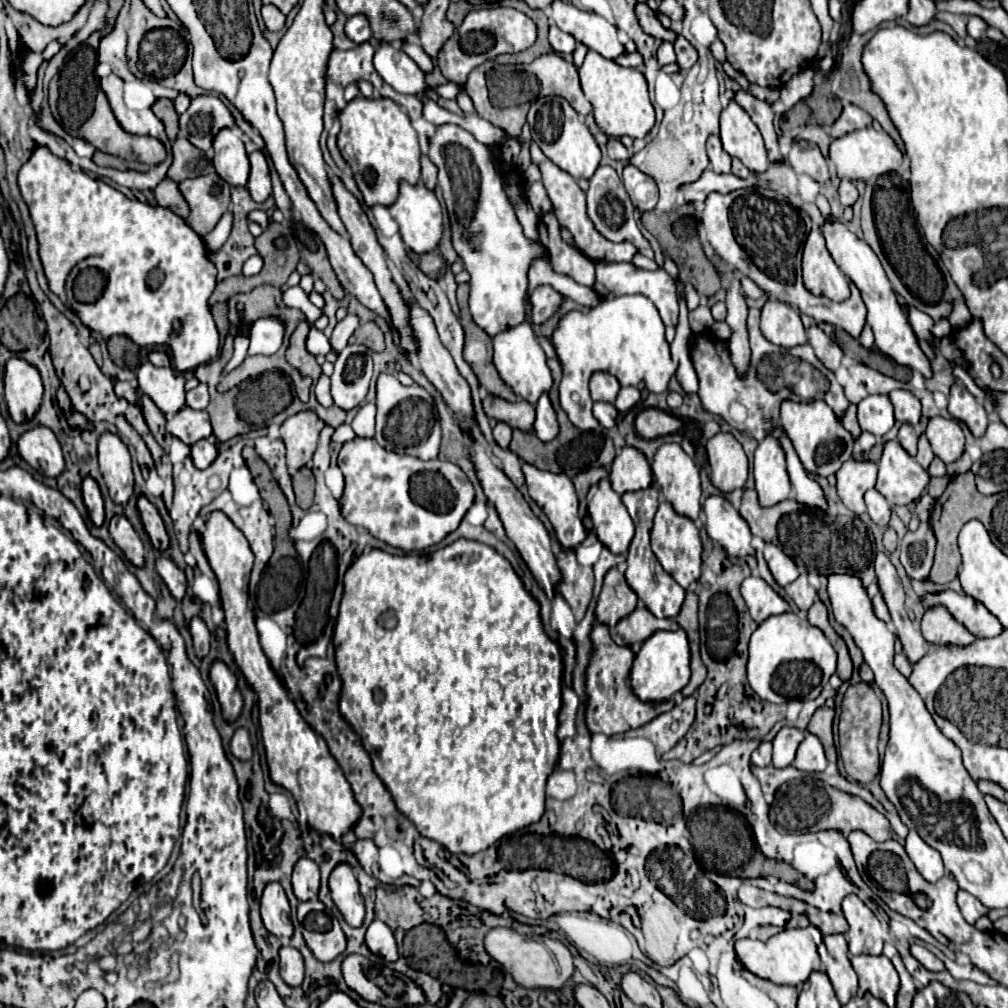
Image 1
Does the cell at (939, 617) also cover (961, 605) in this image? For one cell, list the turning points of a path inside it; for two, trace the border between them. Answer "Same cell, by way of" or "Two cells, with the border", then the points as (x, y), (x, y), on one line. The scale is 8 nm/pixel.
Two cells, with the border (925, 608), (932, 608), (936, 605), (943, 605), (951, 613), (951, 616), (954, 616), (955, 620), (957, 620), (959, 624), (962, 624), (976, 639)

